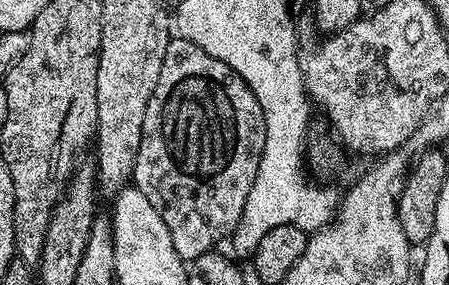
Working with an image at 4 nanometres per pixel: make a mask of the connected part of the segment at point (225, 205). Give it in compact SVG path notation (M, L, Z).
M180 36L170 37L167 44L167 52L163 56L163 68L159 72L159 84L155 84L155 92L147 104L147 116L143 116L143 140L139 140L139 156L135 156L135 168L133 169L132 185L136 186L147 200L163 216L163 224L171 232L171 244L175 244L175 250L179 256L184 258L186 263L193 263L199 256L210 253L214 249L216 242L223 243L227 236L231 235L239 218L243 215L243 206L247 201L247 194L251 191L251 186L255 181L256 173L259 169L260 157L263 156L264 138L267 135L265 121L263 120L263 108L259 108L259 100L247 88L247 84L223 60L219 60L216 54L203 52L199 44L191 44L191 40Z

